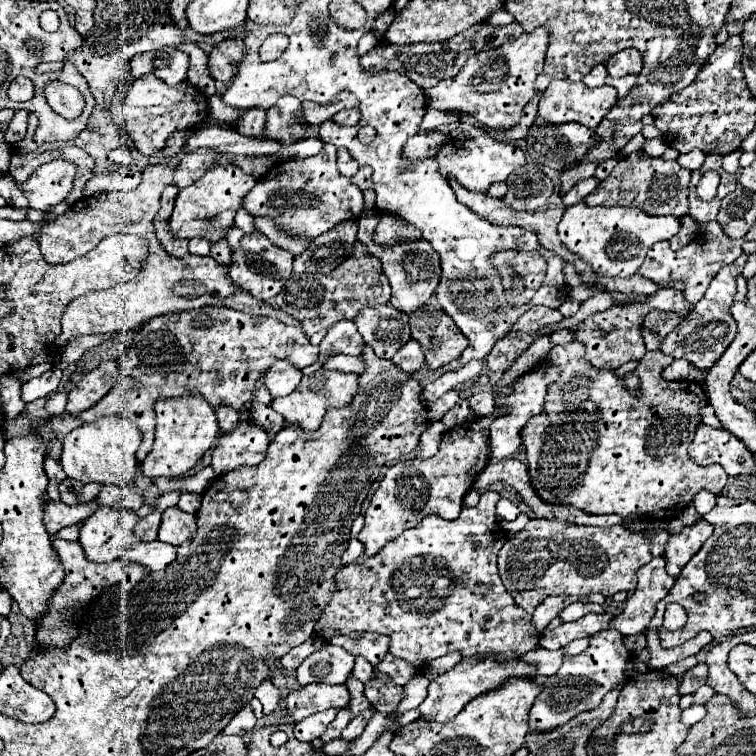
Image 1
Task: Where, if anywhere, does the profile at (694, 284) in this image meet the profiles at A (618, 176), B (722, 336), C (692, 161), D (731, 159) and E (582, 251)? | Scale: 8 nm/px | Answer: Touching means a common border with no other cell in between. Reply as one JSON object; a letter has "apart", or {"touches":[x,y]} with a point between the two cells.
{"A":{"touches":[687,194]},"B":{"touches":[714,278]},"C":{"touches":[701,165]},"D":{"touches":[724,170]},"E":{"touches":[648,250]}}

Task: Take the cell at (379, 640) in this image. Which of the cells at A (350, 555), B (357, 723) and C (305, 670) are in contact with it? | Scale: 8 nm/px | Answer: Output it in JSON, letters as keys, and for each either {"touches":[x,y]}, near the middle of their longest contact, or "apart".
{"A":"apart","B":"apart","C":{"touches":[344,648]}}

